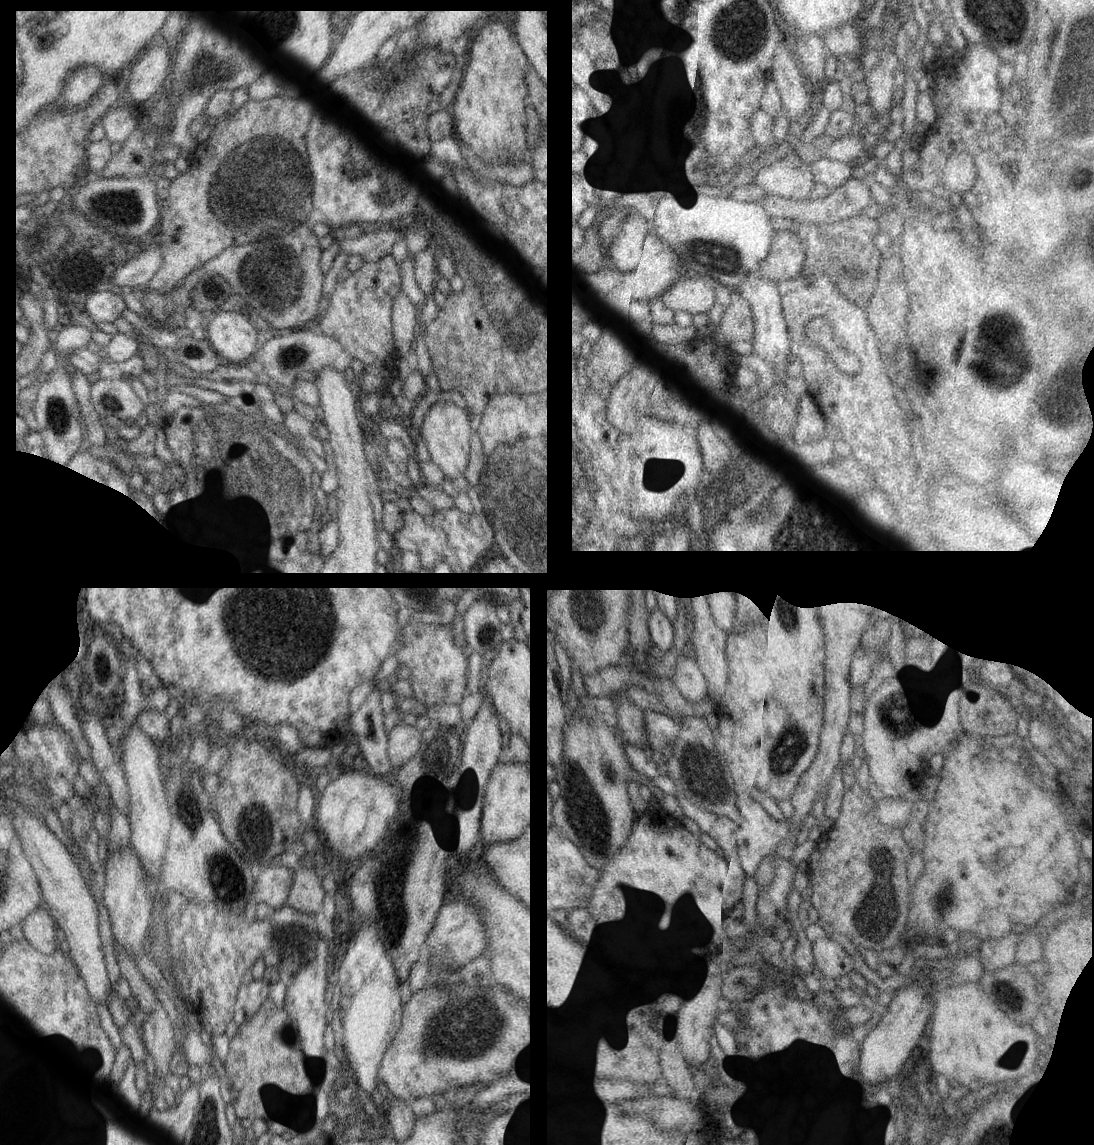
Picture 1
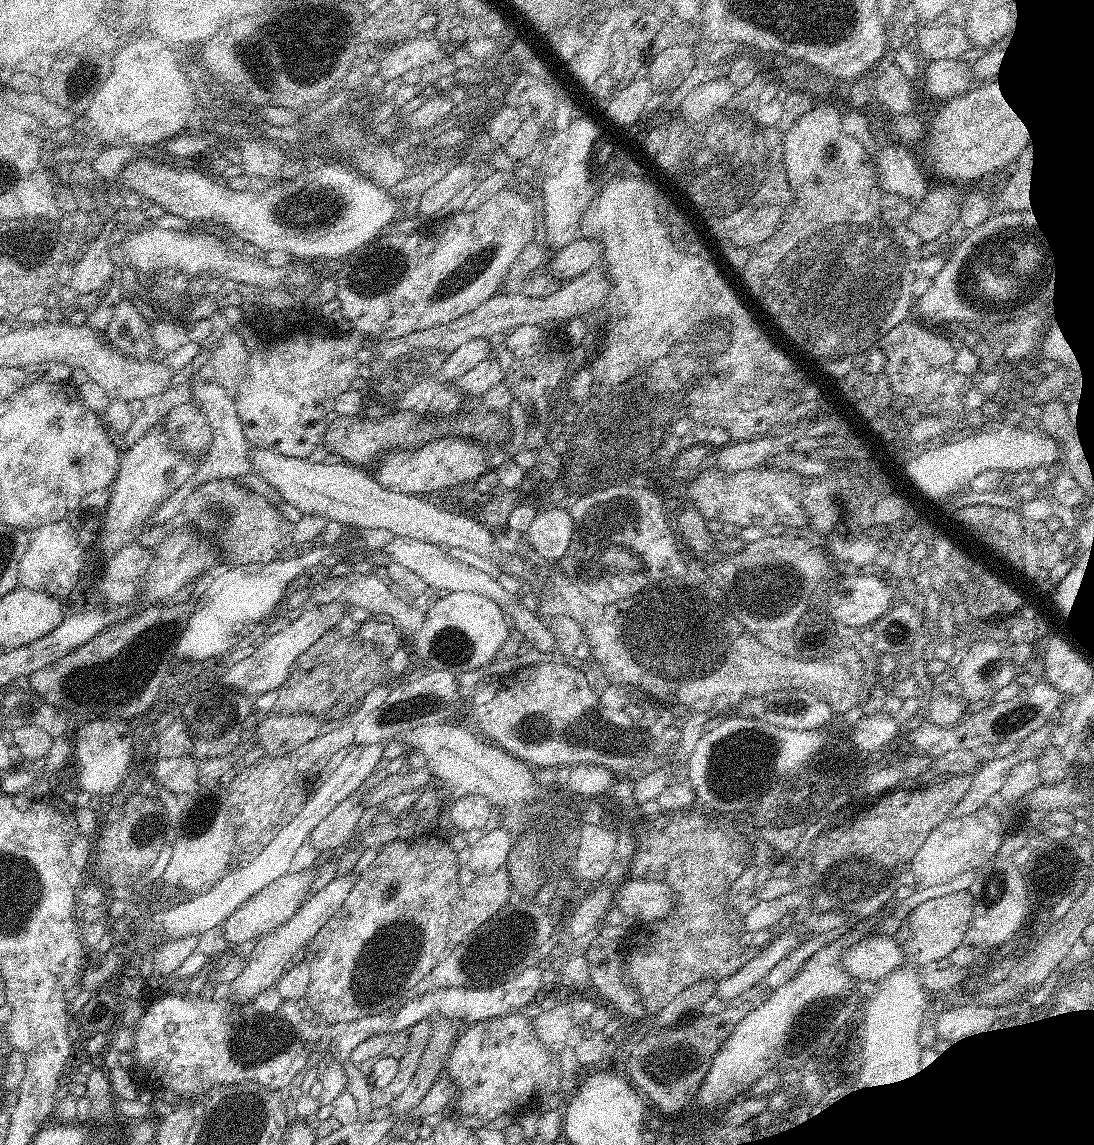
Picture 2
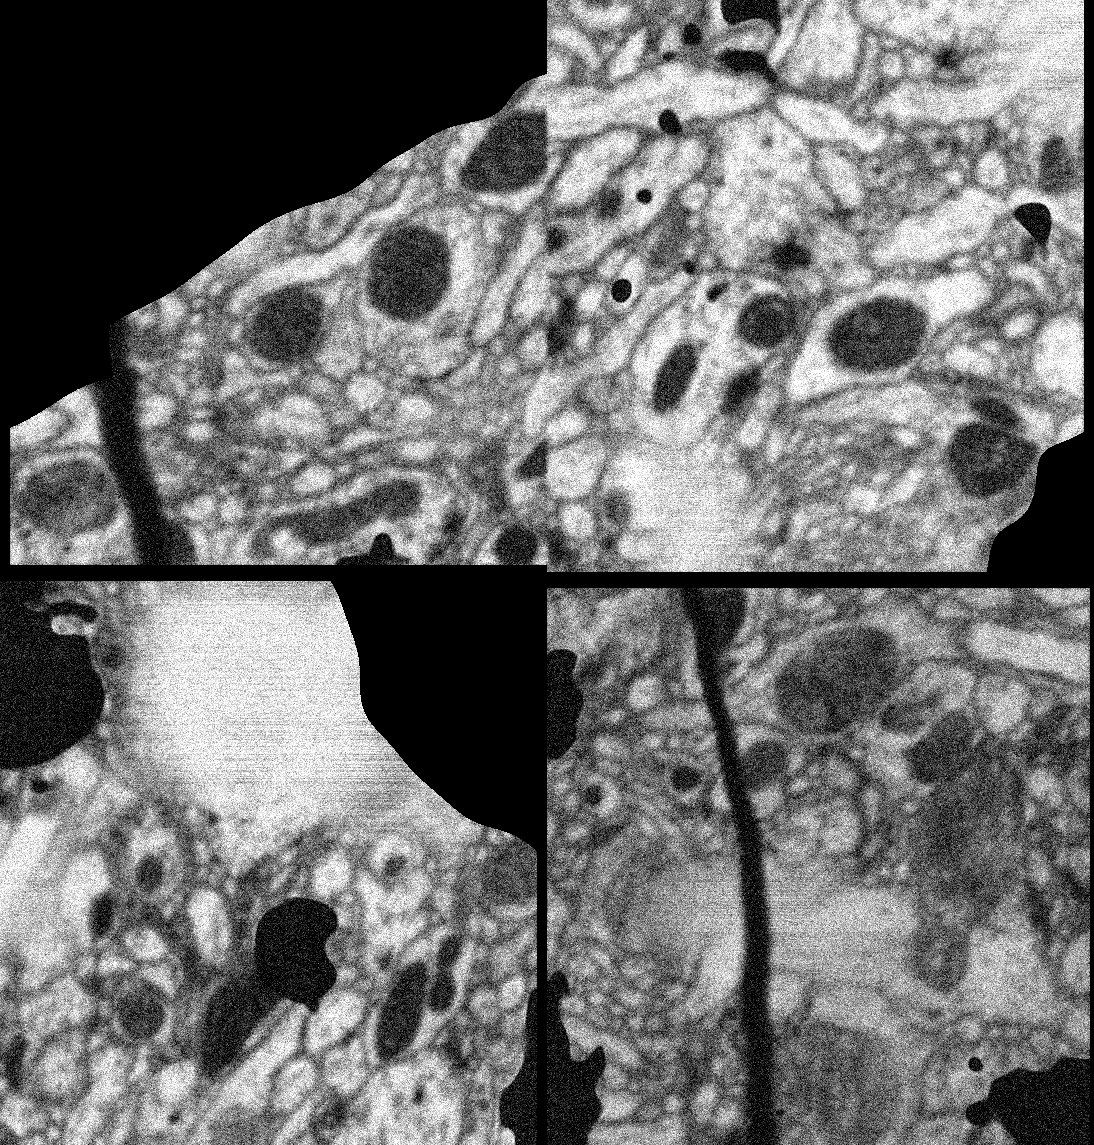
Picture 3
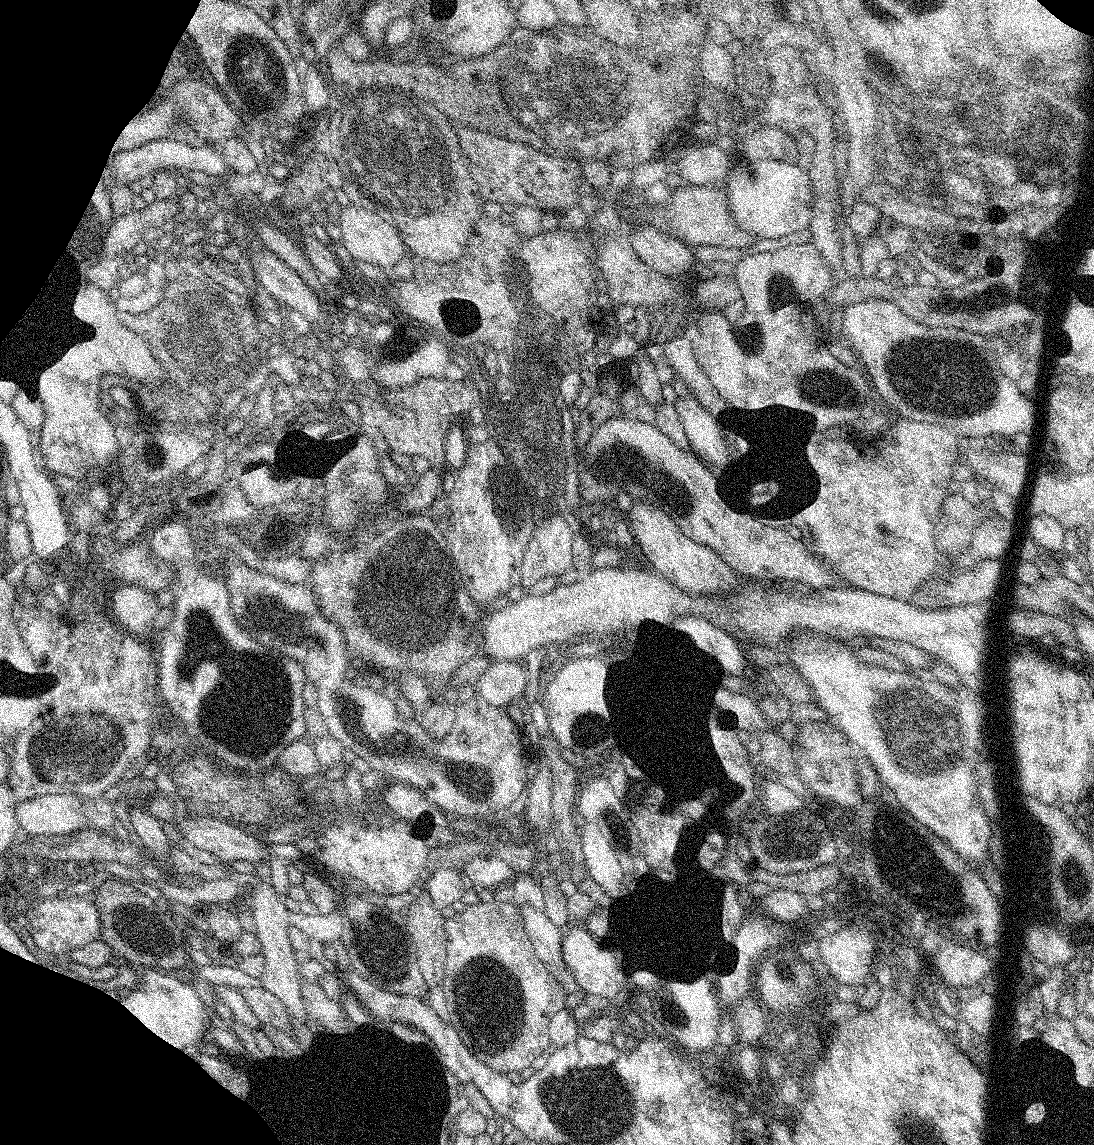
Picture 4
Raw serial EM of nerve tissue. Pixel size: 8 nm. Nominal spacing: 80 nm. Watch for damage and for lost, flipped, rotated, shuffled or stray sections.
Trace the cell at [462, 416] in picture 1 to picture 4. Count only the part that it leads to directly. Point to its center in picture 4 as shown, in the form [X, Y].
[372, 241]

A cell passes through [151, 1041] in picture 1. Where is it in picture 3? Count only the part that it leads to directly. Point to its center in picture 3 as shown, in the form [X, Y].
[533, 348]

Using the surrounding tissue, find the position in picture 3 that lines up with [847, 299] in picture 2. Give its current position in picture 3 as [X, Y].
[796, 1094]

